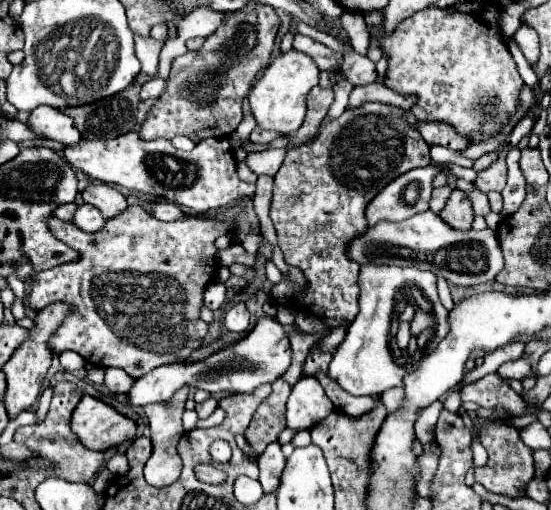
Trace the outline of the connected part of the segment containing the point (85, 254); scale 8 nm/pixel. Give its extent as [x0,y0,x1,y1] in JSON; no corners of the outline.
[26,205,236,377]

